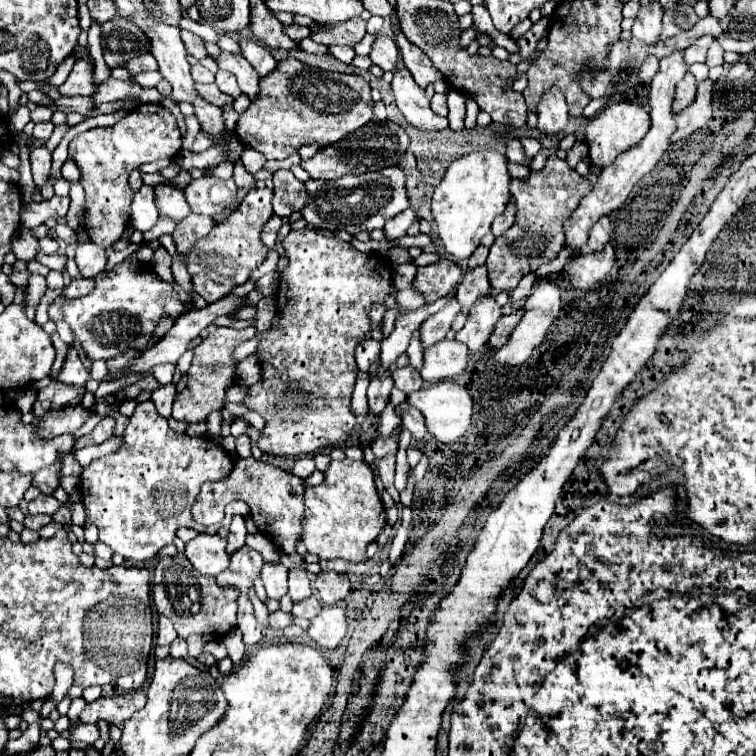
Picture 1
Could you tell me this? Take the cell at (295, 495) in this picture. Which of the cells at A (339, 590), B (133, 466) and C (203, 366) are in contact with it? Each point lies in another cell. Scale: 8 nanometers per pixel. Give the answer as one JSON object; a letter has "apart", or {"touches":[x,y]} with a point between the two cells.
{"A":"apart","B":{"touches":[218,480]},"C":"apart"}

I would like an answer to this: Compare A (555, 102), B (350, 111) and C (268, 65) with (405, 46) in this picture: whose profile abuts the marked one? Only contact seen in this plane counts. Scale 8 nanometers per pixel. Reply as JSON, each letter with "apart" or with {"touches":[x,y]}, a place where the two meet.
{"A":"apart","B":"apart","C":"apart"}

